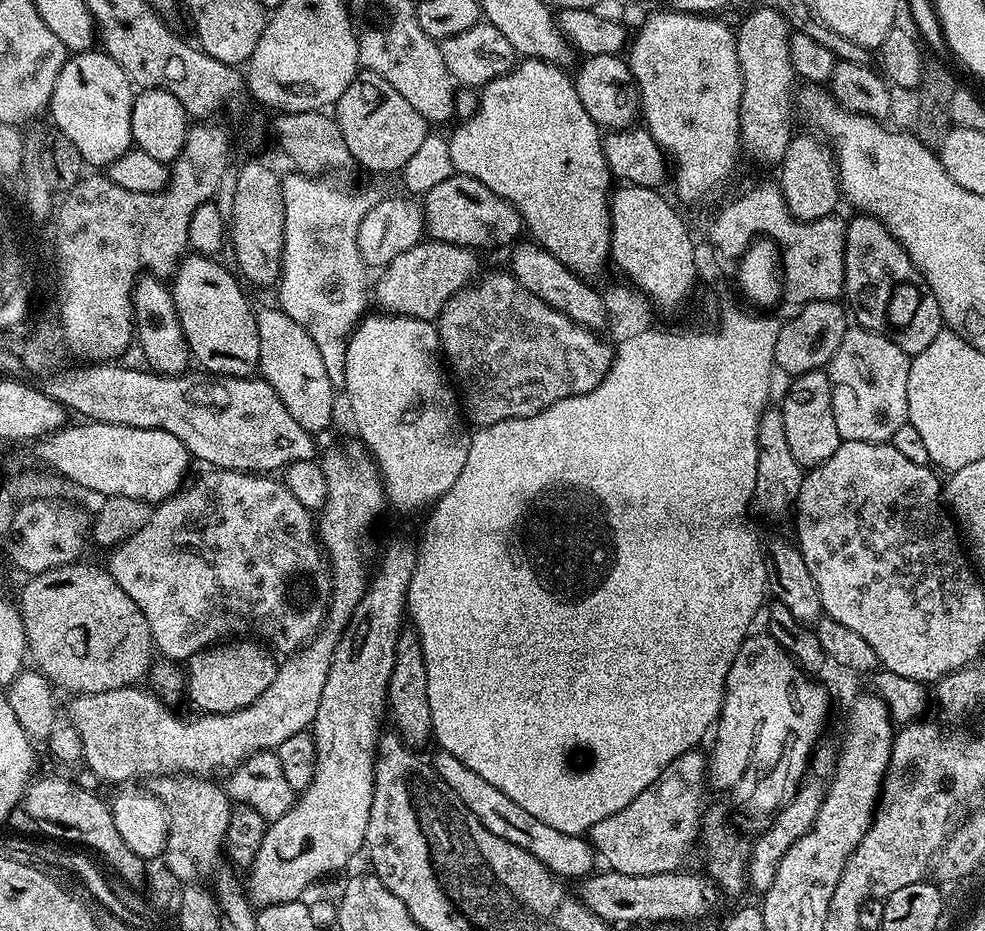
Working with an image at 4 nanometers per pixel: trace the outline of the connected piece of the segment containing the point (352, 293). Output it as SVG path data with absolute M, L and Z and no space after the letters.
M293 174L294 176L285 175L283 177L282 195L285 198L285 234L284 234L284 249L281 252L281 268L278 279L278 289L280 288L280 302L278 308L285 314L289 315L294 322L304 325L305 330L310 334L310 338L314 340L318 350L321 351L323 365L326 366L326 372L329 378L336 386L343 385L344 371L346 370L346 350L348 349L349 338L352 336L356 325L360 323L365 315L366 298L370 296L370 280L368 284L368 267L361 257L361 251L358 250L358 229L362 224L362 218L366 216L377 205L378 201L382 199L382 192L378 189L368 186L360 190L344 187L341 177L331 175L313 176L312 184L308 184L308 175Z

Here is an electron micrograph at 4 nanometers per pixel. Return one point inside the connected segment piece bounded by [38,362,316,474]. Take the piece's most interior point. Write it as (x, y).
(239, 423)

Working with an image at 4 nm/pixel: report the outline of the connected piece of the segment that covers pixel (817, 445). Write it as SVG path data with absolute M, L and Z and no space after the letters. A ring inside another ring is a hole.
M824 370L807 372L795 377L791 383L784 396L784 405L778 408L782 426L786 426L786 442L790 446L790 454L794 454L801 468L816 468L826 462L826 458L830 458L842 443L838 434L838 422L834 422L832 383Z

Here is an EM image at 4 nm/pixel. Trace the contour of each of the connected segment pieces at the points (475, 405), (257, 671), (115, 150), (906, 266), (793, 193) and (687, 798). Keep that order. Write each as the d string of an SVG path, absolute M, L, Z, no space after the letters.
M504 272L481 275L468 287L457 290L435 321L440 350L454 377L463 415L476 426L530 418L554 406L554 402L594 390L612 369L614 348L600 337L603 335L546 306L542 298L534 298L530 290L522 287L515 276Z
M238 641L209 645L189 657L186 692L199 711L215 715L236 712L253 704L276 677L278 662L263 643Z
M77 52L69 55L58 74L50 105L50 117L56 123L55 131L74 142L85 165L92 167L93 164L96 167L93 169L104 170L133 147L133 99L132 80L107 52Z
M863 214L853 217L846 224L843 299L859 327L878 332L885 327L883 324L888 320L888 303L892 300L892 291L907 280L915 281L918 273L904 247L896 241L894 234L890 234L890 230L886 230L881 220Z
M796 134L793 135L790 146L786 146L786 154L779 162L780 193L795 219L805 221L831 216L837 211L836 203L841 203L842 193L840 177L836 175L836 161L833 153L825 148L812 136Z
M693 750L691 752L683 752L678 758L674 758L674 762L670 762L666 766L666 770L662 770L662 774L658 774L658 778L654 778L654 782L650 782L650 786L646 786L646 790L642 790L642 794L638 794L638 798L634 798L630 802L630 806L626 806L622 810L618 810L618 814L610 814L610 818L602 818L602 822L595 824L590 833L590 843L594 849L595 855L600 856L605 860L607 867L611 871L618 874L658 874L659 872L679 872L685 867L684 864L692 856L692 847L698 844L701 839L701 816L706 809L706 802L704 802L704 784L706 788L706 777L708 775L708 761L705 753L700 753L700 750Z

